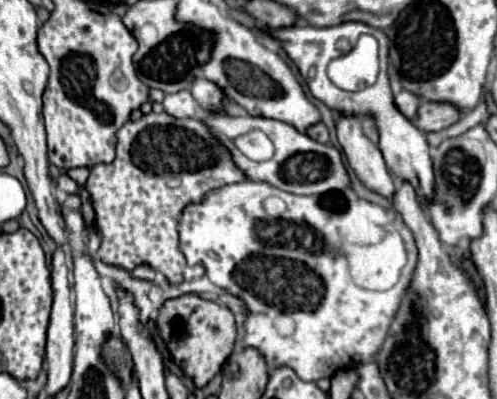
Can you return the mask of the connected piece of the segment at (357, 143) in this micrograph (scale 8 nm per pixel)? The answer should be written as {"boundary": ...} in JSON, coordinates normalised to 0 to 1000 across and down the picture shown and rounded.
{"boundary":[[[676,283],[676,333],[680,353],[700,393],[704,419],[716,444],[748,479],[789,494],[793,449],[773,409],[773,393],[757,358],[748,358],[732,333],[720,293]]]}

